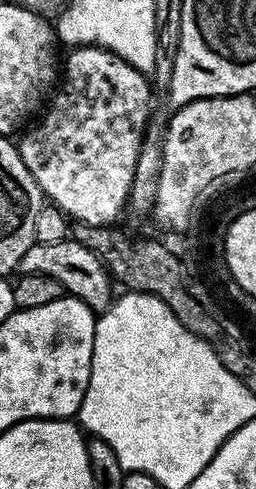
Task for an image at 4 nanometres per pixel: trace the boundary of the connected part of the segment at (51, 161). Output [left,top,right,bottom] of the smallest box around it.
[18,45,150,227]

